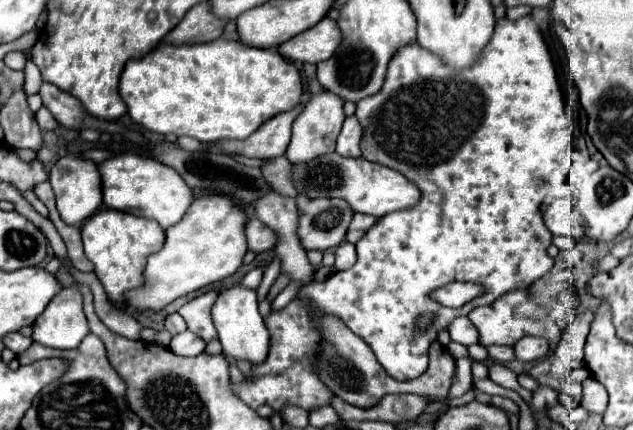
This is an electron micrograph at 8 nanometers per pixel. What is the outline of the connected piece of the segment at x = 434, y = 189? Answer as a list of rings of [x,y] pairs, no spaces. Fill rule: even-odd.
[[[532,16],[516,22],[508,18],[498,20],[480,62],[466,70],[444,66],[438,56],[422,50],[418,44],[400,48],[388,66],[382,90],[356,104],[356,118],[364,130],[360,142],[362,156],[404,174],[420,188],[422,198],[414,208],[382,216],[356,244],[358,262],[350,270],[336,272],[324,282],[314,280],[306,284],[288,306],[272,310],[264,318],[270,332],[270,354],[266,362],[252,366],[250,376],[242,382],[230,382],[232,392],[254,410],[266,404],[276,412],[284,406],[298,406],[312,412],[332,404],[334,394],[314,368],[322,332],[310,308],[340,318],[354,334],[370,342],[378,362],[392,378],[412,380],[428,368],[430,344],[456,316],[466,316],[476,306],[492,304],[500,294],[510,290],[528,288],[554,264],[546,254],[546,248],[552,244],[552,234],[542,222],[540,204],[548,194],[548,174],[568,156],[572,120],[564,110],[550,52]],[[450,282],[478,282],[486,290],[462,308],[446,308],[432,300],[430,294]],[[424,312],[432,312],[436,320],[426,332],[412,332],[416,318]]]

